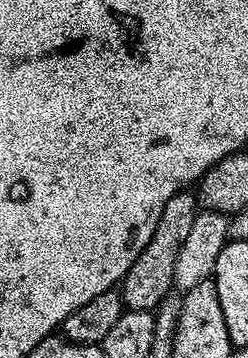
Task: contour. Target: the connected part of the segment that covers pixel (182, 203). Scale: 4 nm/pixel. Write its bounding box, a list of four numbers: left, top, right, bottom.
[119,191,199,312]

